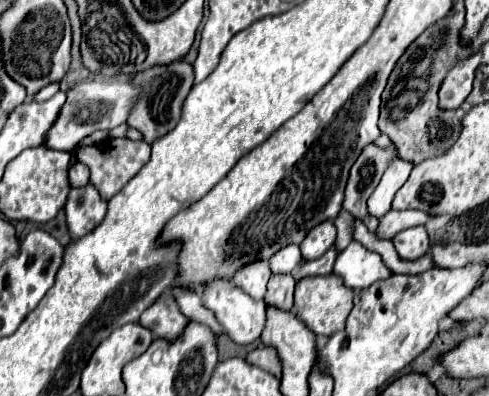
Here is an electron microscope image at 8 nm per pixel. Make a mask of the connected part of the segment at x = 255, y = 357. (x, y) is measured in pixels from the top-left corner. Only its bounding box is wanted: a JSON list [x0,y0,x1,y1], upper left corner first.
[246,344,282,378]

